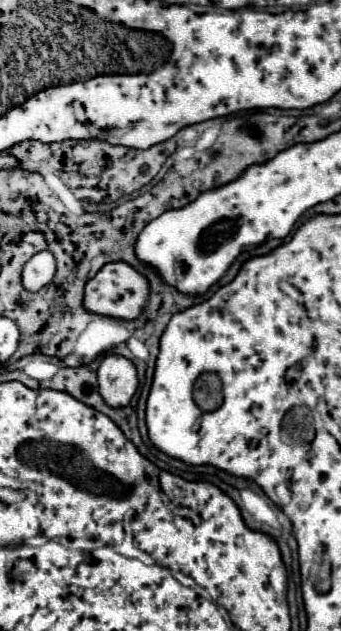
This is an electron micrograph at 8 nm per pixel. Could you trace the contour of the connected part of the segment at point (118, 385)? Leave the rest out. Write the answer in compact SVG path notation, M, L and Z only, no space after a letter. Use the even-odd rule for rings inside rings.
M108 355L98 369L100 395L110 407L126 407L138 387L136 367L122 355Z

